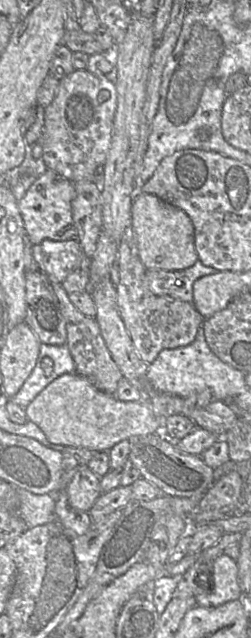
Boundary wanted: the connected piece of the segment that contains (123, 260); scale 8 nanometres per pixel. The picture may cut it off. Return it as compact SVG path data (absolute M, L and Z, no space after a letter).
M132 225L126 228L119 242L117 263L119 266L117 303L140 358L150 364L164 349L174 349L191 344L195 340L204 318L192 303L169 296L157 296L148 289L147 269L139 257Z

